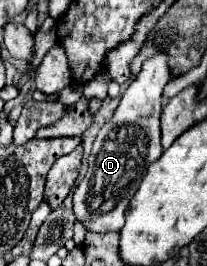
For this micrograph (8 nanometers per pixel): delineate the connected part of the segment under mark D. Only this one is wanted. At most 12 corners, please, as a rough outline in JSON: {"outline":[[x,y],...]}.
{"outline":[[166,54],[146,60],[100,128],[74,214],[118,232],[162,156]]}

